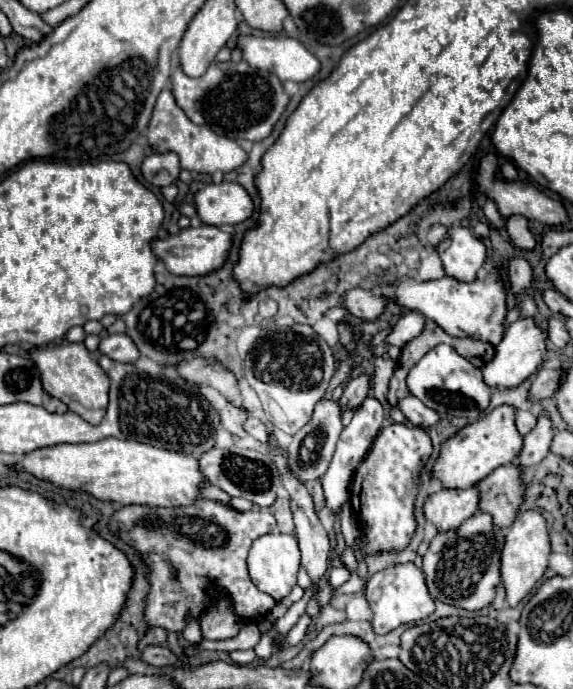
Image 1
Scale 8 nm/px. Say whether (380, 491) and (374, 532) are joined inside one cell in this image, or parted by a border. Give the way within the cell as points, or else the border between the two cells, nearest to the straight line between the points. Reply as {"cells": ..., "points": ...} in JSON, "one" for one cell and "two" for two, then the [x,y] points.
{"cells":"one","points":[[379,512]]}

